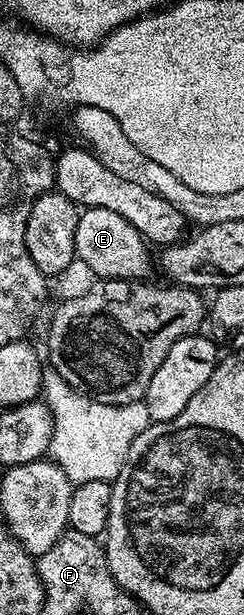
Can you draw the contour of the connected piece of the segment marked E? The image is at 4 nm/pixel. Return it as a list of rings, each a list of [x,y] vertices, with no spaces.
[[[83,208],[78,214],[78,226],[76,227],[76,257],[77,260],[83,261],[91,274],[94,273],[98,279],[142,279],[146,273],[146,248],[148,242],[142,233],[132,227],[132,223],[128,223],[128,219],[124,219],[120,215],[116,215],[116,211],[108,211],[107,209],[88,209]]]

